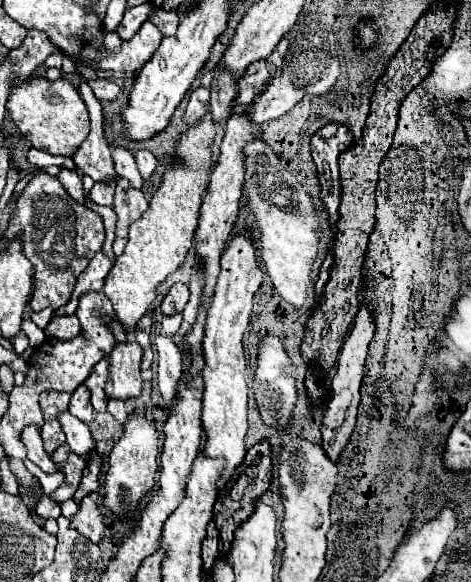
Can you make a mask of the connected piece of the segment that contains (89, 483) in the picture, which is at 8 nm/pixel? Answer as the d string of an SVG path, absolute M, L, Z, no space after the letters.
M87 466L83 470L83 478L81 478L81 484L73 496L73 500L79 504L79 500L83 500L83 496L95 492L99 488L99 472L101 472L101 466Z

